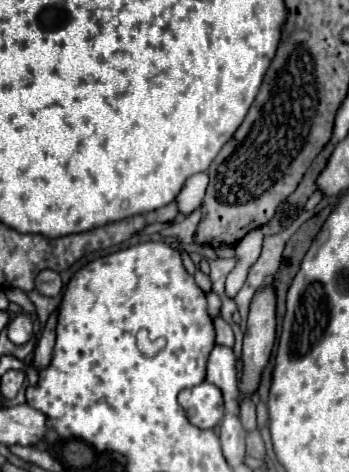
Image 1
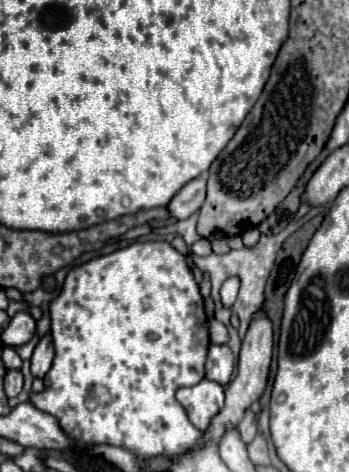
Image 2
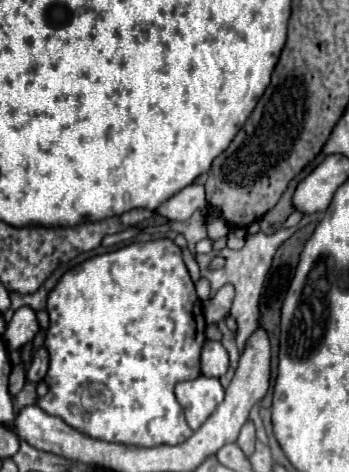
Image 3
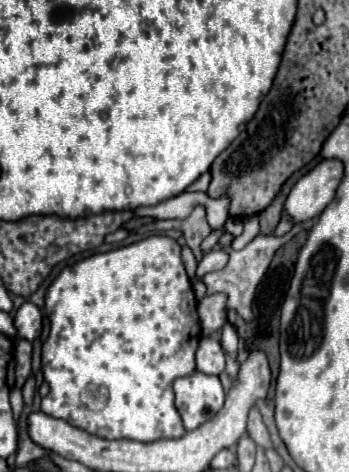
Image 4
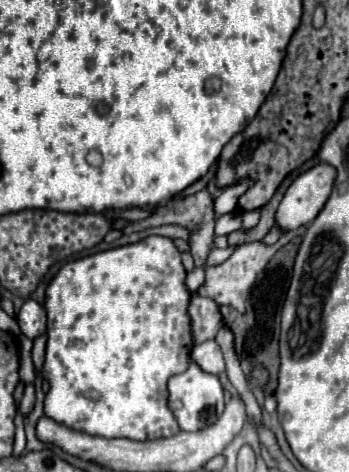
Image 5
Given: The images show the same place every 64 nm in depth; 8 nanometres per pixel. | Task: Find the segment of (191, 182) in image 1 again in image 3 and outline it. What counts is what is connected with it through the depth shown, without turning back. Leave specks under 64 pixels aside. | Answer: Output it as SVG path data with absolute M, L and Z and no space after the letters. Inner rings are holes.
M190 184L178 194L174 194L168 202L164 202L158 212L168 220L188 220L196 210L206 206L206 193L203 185Z

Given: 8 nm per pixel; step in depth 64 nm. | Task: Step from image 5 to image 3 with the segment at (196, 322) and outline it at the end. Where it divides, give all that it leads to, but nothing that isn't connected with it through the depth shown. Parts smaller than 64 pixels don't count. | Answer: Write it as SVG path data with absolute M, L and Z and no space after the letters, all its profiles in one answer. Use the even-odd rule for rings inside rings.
M224 284L224 288L220 288L212 300L204 302L204 318L208 324L218 322L220 318L228 316L230 306L232 306L232 296L234 296L232 284Z

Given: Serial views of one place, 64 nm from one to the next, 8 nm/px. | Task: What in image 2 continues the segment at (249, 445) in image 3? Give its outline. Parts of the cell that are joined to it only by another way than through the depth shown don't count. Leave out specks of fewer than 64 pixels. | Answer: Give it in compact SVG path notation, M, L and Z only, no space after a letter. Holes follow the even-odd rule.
M248 408L246 410L246 414L244 414L244 418L242 418L242 422L238 424L238 430L240 430L240 434L242 434L242 440L248 444L248 442L252 442L252 438L256 436L256 414Z

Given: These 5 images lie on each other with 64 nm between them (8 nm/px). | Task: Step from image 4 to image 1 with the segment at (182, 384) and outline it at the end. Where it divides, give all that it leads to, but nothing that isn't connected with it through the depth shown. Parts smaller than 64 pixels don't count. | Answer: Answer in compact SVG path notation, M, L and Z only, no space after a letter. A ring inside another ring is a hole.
M206 380L194 388L182 390L178 394L178 402L184 408L190 424L196 428L216 428L222 420L222 394L214 384Z

